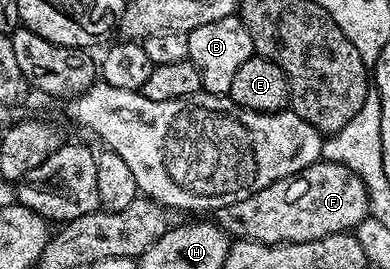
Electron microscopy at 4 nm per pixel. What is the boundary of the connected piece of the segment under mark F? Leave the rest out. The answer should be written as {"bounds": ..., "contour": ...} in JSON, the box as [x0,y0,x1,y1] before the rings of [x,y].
{"bounds":[214,161,369,243],"contour":[[[317,161],[290,177],[266,185],[266,189],[258,189],[258,193],[250,197],[242,197],[242,201],[234,201],[234,205],[226,205],[215,212],[214,219],[222,230],[236,239],[253,239],[259,243],[301,243],[318,241],[339,231],[351,232],[369,215],[366,185],[362,185],[360,178],[346,169],[346,165]]]}

